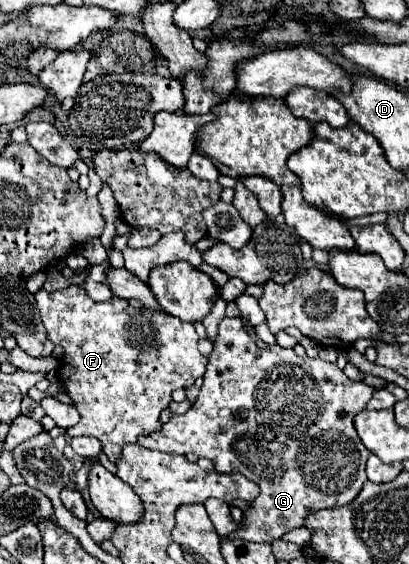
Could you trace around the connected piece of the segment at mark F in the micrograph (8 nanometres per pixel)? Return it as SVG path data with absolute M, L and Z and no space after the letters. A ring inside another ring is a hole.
M71 285L63 291L45 291L39 289L37 305L41 313L41 321L47 329L47 339L55 345L63 347L61 367L59 367L59 383L63 385L65 393L71 397L73 405L81 413L81 421L67 429L71 437L87 435L97 437L103 443L103 453L109 461L117 463L123 451L123 445L137 443L141 435L151 435L161 429L159 415L171 403L171 393L175 389L187 389L205 373L207 357L203 357L197 349L199 336L191 323L179 323L179 319L163 313L163 311L147 311L143 307L133 307L127 299L113 297L103 303L95 303L87 297L81 285ZM149 317L149 329L153 331L155 343L143 341L137 345L135 329L143 325L143 319Z

